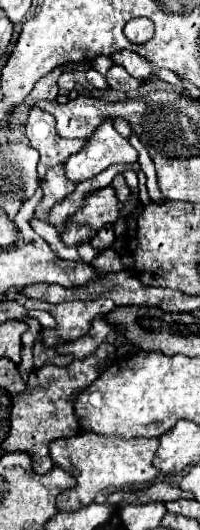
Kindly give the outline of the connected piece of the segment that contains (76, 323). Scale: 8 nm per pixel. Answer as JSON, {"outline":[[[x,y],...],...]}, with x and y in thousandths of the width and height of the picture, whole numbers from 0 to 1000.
{"outline":[[[135,564],[115,572],[135,583],[215,583],[255,591],[285,606],[285,621],[215,621],[215,643],[245,655],[275,655],[315,643],[365,643],[425,632],[455,617],[455,606],[485,594],[545,591],[575,572],[555,564],[485,564],[485,568],[355,568],[355,572],[235,572],[195,564]]]}

